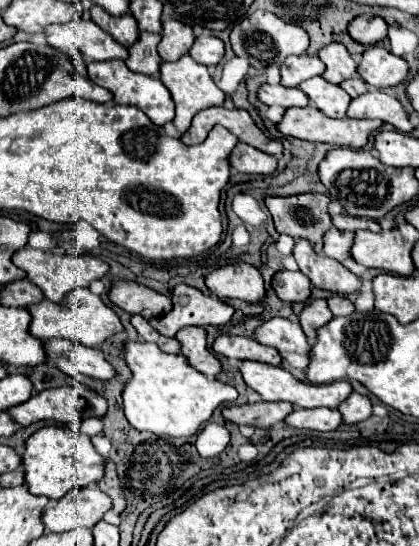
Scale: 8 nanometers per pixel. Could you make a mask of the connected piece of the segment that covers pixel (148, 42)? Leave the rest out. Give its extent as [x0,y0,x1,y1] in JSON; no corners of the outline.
[125,32,161,76]

